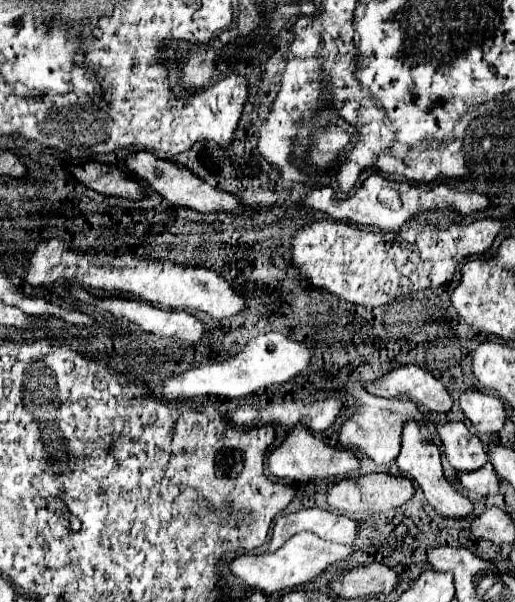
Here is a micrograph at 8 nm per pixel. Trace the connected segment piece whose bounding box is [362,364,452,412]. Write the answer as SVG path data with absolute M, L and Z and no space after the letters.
M406 364L382 374L376 380L362 382L366 392L382 398L404 398L412 400L426 410L448 412L452 408L452 398L444 384L436 380L430 372L416 364Z

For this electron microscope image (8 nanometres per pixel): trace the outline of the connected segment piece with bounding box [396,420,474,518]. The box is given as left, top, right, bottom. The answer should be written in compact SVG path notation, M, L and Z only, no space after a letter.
M406 420L402 426L402 446L400 446L400 454L396 458L396 464L398 464L400 472L404 472L410 480L414 480L422 488L430 506L436 508L436 512L440 512L442 516L466 518L472 512L472 508L474 508L472 502L468 498L464 498L460 492L456 492L450 486L450 482L444 478L442 464L440 464L440 450L434 442L430 442L424 436L424 432L416 420Z

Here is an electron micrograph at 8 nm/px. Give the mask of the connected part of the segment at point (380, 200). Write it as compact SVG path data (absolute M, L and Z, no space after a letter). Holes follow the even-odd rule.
M372 172L360 188L356 188L350 196L346 196L344 200L338 200L334 194L332 194L332 186L326 184L326 186L312 186L308 188L308 192L302 196L300 204L302 206L308 206L312 210L322 210L326 214L330 214L334 220L354 220L358 224L364 224L364 226L378 226L380 230L388 230L388 232L394 232L394 228L400 230L400 226L416 216L408 210L402 208L402 200L400 200L400 194L396 190L396 184L398 180L388 180L384 178L382 174L378 172ZM392 190L398 194L398 200L392 200Z

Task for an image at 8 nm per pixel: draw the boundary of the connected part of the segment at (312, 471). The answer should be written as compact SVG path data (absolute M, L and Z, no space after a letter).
M296 426L290 436L276 446L270 456L268 456L268 470L272 474L272 478L276 480L286 480L286 482L304 482L304 480L342 480L348 476L354 476L360 468L358 456L348 452L348 450L340 450L334 446L324 444L322 440L318 440L308 428L304 426Z

